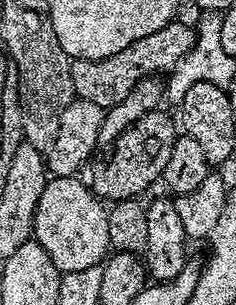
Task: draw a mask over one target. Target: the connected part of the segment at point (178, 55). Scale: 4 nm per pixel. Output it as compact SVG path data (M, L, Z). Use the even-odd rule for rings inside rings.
M182 19L170 21L161 31L153 31L153 35L145 35L145 39L137 39L137 43L129 43L125 51L117 51L117 55L109 55L105 59L72 60L73 91L80 101L97 103L97 107L109 110L121 99L129 96L129 91L137 87L147 77L158 78L167 75L179 64L179 60L193 47L195 42L194 28L186 25Z

